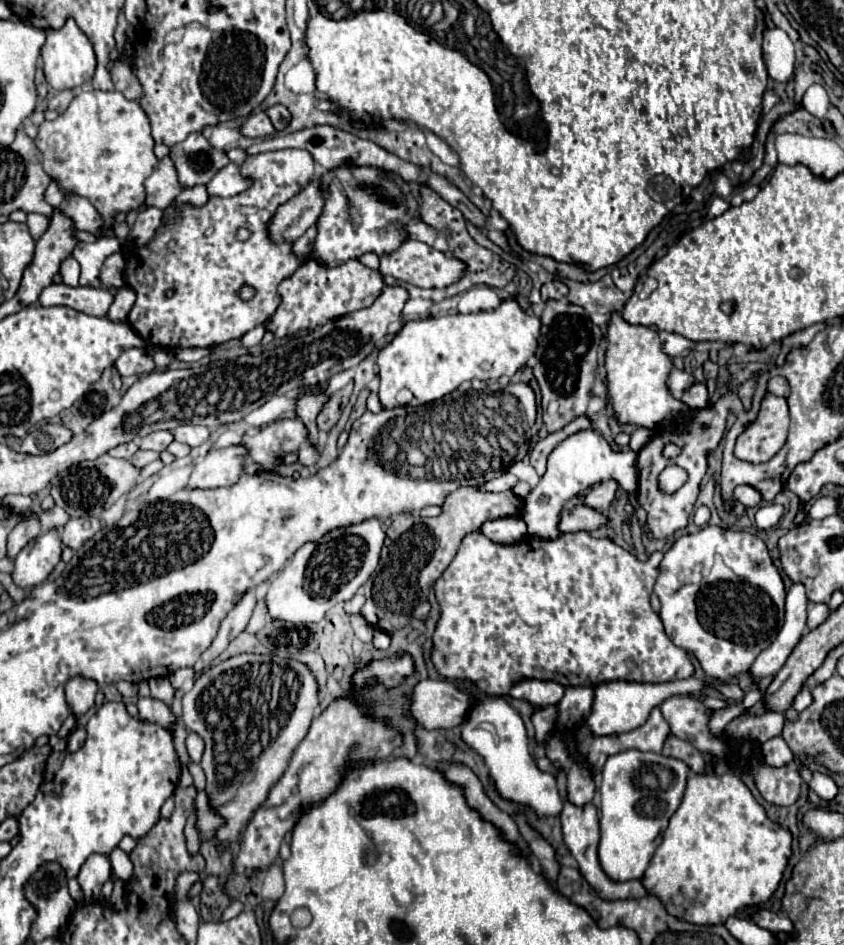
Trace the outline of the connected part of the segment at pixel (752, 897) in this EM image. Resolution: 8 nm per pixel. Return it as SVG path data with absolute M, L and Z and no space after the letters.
M731 767L723 775L689 775L683 801L669 819L663 841L653 855L653 865L647 867L641 879L645 889L657 895L673 917L695 925L725 923L727 917L735 915L739 909L767 901L777 889L791 855L791 833L765 815L749 787L735 773L737 771Z

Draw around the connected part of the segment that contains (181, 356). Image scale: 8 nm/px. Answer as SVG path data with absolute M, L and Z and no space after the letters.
M175 349L173 355L175 359L189 363L189 361L199 361L205 355L211 355L211 349Z

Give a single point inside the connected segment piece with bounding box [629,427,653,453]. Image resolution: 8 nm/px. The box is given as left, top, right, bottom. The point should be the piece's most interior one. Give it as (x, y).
(641, 436)

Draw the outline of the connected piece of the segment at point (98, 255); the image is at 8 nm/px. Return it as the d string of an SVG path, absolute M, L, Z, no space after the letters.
M101 237L95 243L83 243L79 241L77 247L73 249L73 259L77 259L77 263L81 265L81 277L79 277L79 285L83 287L103 287L99 275L101 275L101 265L103 259L115 251L121 249L121 243L117 237Z

